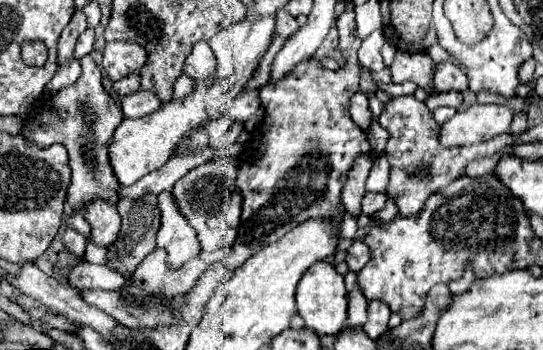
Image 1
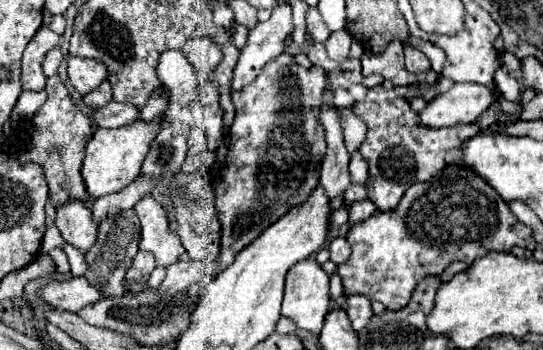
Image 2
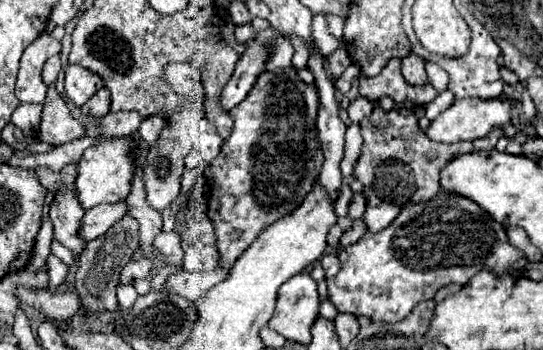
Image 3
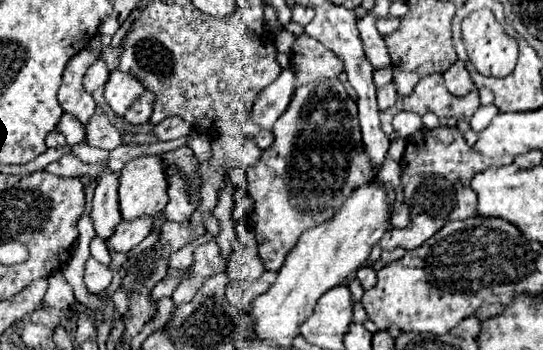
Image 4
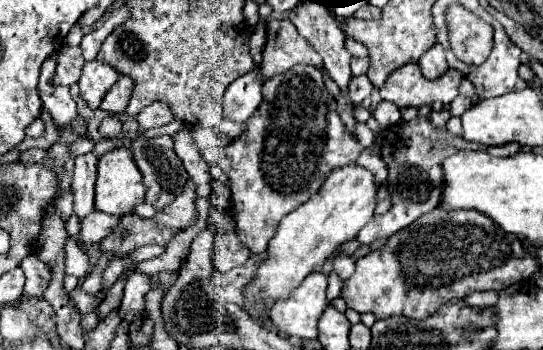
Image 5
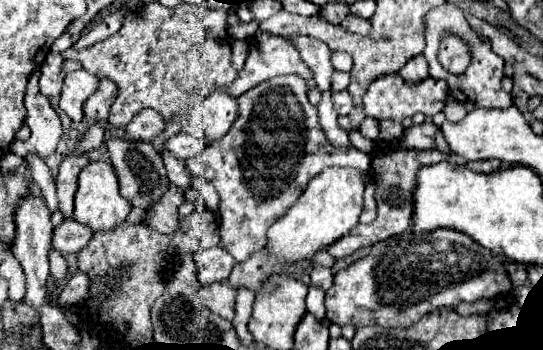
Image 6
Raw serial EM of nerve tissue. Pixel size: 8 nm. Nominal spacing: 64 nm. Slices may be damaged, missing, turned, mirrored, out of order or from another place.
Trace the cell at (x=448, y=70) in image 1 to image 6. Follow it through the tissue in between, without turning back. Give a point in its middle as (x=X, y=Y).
(x=416, y=70)

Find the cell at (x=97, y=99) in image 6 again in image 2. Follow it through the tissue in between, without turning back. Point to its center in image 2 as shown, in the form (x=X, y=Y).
(x=100, y=97)

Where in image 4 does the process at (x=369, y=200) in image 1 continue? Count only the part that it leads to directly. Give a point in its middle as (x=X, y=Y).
(x=401, y=214)

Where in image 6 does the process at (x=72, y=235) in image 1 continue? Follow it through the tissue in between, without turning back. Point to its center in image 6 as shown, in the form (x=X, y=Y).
(x=58, y=268)

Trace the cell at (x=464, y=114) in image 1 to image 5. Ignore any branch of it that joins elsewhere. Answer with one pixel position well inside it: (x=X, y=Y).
(x=521, y=118)

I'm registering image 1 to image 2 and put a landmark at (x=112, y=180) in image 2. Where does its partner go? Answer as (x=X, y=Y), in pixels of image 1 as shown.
(x=136, y=169)

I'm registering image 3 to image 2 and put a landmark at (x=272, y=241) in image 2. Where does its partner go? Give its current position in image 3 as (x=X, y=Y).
(x=266, y=254)

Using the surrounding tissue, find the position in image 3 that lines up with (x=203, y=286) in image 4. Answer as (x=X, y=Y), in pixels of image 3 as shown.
(x=163, y=277)

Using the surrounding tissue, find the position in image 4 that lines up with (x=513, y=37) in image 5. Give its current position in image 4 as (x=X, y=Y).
(x=536, y=50)

